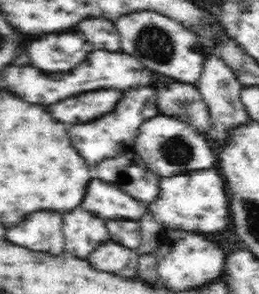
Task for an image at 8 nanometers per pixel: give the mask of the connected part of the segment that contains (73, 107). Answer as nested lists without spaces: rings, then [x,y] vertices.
[[[99,89],[91,93],[73,95],[59,103],[53,103],[49,111],[57,121],[63,123],[85,123],[91,119],[99,119],[101,115],[113,111],[117,103],[123,99],[123,91],[117,89]]]

